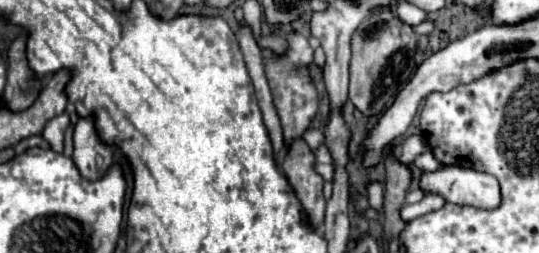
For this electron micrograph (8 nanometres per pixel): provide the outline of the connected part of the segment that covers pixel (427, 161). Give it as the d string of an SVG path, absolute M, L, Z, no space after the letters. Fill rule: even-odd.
M426 151L426 153L418 155L418 157L416 157L416 161L414 161L414 165L416 165L418 169L422 169L422 171L436 171L436 169L440 169L440 167L442 167L442 165L434 159L434 155L432 155L430 151Z

